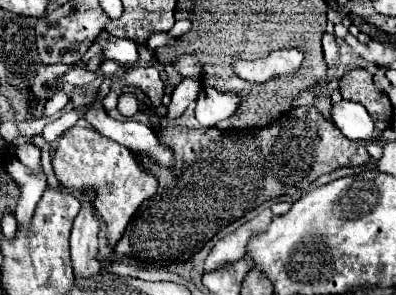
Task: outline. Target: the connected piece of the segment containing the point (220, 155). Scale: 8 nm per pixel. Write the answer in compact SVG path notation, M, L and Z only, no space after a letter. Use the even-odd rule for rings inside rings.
M315 106L293 108L285 116L281 116L279 122L267 128L221 132L217 128L193 130L187 126L167 126L159 128L157 136L165 146L173 150L175 168L173 170L159 168L147 156L139 156L139 162L159 178L159 188L149 200L141 204L131 224L127 226L127 234L123 234L115 250L119 258L127 256L141 262L147 260L147 264L155 266L167 266L171 262L177 262L179 258L185 258L187 250L201 250L203 244L219 232L219 228L229 226L231 222L235 222L249 210L255 210L267 200L287 194L289 196L301 194L319 176L329 174L331 170L341 166L361 166L369 160L369 154L365 150L367 142L347 140L339 132L339 128L335 128L329 120L325 120Z

